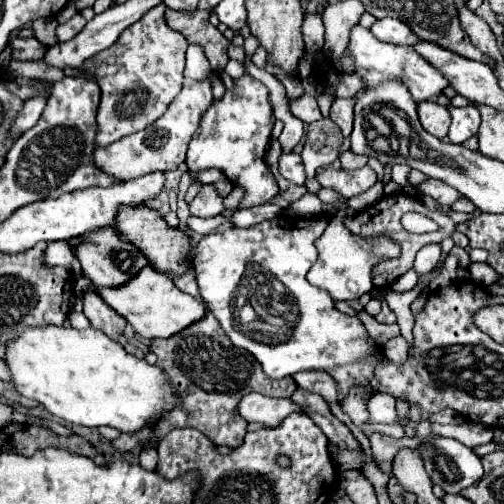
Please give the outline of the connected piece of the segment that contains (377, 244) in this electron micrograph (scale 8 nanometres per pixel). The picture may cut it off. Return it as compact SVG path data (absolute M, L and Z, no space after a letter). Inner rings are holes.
M341 213L333 215L325 233L315 241L315 247L319 251L319 259L309 269L307 279L311 285L329 291L329 295L335 301L339 301L339 299L351 301L351 299L359 299L363 293L369 293L373 289L373 283L371 283L373 265L381 257L397 257L399 255L399 245L389 241L389 237L377 237L373 241L373 239L355 237L353 233L349 233L349 229L345 229L345 225L343 225Z

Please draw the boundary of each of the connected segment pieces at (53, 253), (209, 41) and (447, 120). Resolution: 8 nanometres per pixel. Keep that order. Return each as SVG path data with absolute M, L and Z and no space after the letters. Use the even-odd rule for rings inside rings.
M48 243L47 251L45 251L45 263L47 265L63 265L65 269L71 269L75 263L73 253L65 243Z
M167 9L165 12L167 25L181 31L189 43L199 43L205 47L205 53L209 57L209 63L213 69L221 71L229 59L225 59L225 53L231 45L231 41L209 23L209 11L197 10L194 13L185 13Z
M421 101L417 103L417 115L419 115L419 121L421 125L435 137L443 139L447 135L447 129L451 125L451 117L449 117L449 111L435 103L435 101Z

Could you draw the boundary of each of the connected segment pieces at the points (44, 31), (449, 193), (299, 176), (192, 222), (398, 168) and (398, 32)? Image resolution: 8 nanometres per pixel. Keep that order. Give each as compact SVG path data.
M43 17L43 19L37 19L31 23L31 29L33 29L33 35L47 47L55 45L57 43L57 35L55 35L55 27L57 27L57 19L55 17Z
M425 179L423 183L417 185L421 195L427 195L427 197L433 197L435 201L443 203L443 205L453 205L455 199L461 197L461 193L449 185L445 185L443 181L437 181L437 179Z
M287 153L279 157L279 173L295 183L295 185L303 185L305 183L305 167L303 167L303 159L299 153Z
M217 215L217 217L213 217L213 219L189 217L187 225L189 225L195 233L203 233L203 235L207 235L207 233L217 231L217 229L219 229L219 225L221 225L221 223L225 223L225 221L227 221L227 219L225 219L225 215Z
M391 165L391 179L401 187L407 183L407 173L409 173L407 165Z
M383 17L383 19L377 19L371 27L373 35L381 41L387 41L387 43L397 43L397 45L415 45L419 39L417 35L403 23L403 21L397 21L393 17Z

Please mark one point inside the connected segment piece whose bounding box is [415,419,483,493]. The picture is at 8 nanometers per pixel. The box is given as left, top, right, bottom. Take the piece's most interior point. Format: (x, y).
(450, 464)

